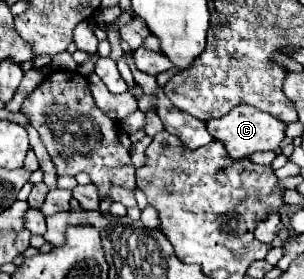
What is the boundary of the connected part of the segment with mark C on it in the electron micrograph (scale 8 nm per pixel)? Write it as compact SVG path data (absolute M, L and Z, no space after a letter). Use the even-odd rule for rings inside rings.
M249 104L235 106L219 120L209 120L207 130L215 140L221 140L225 144L225 148L233 160L247 158L253 152L269 152L269 150L273 152L279 148L279 144L285 138L285 124L279 118L269 116L267 112L261 112Z

